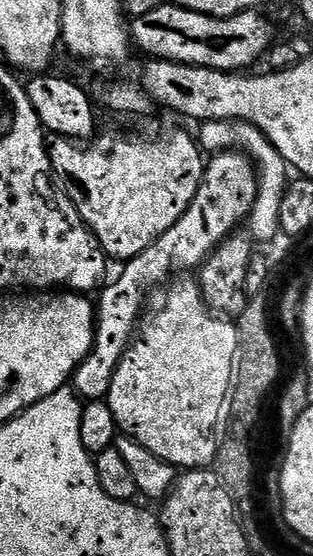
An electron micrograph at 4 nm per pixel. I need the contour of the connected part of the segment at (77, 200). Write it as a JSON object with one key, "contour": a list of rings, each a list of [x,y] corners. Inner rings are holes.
{"contour":[[[101,132],[91,143],[80,144],[69,137],[47,138],[48,158],[52,164],[55,180],[62,186],[63,192],[78,207],[78,215],[86,223],[86,227],[98,239],[104,254],[113,262],[127,263],[150,243],[154,243],[190,207],[194,195],[198,195],[198,187],[204,178],[206,157],[196,146],[196,141],[188,133],[160,133],[157,137],[127,137],[124,133]]]}

